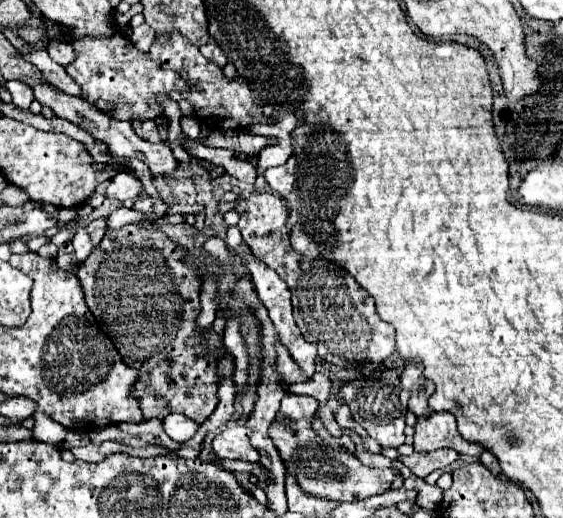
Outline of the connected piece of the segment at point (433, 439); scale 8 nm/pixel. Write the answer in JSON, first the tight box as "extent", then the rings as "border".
{"extent":[415,413,485,453],"border":[[[435,413],[425,419],[417,419],[415,425],[415,451],[433,451],[441,447],[455,449],[457,453],[483,453],[485,449],[481,445],[465,441],[459,431],[455,429],[455,417],[451,413]]]}

